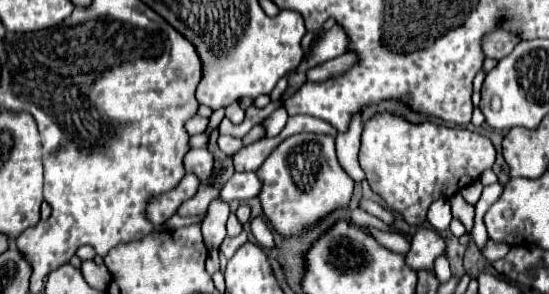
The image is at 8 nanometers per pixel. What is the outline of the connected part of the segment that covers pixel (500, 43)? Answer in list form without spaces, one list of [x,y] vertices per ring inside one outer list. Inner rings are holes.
[[[497,29],[483,39],[483,53],[491,59],[503,59],[513,51],[513,47],[517,43],[519,43],[519,37],[515,37],[513,33],[507,33],[503,29]]]

